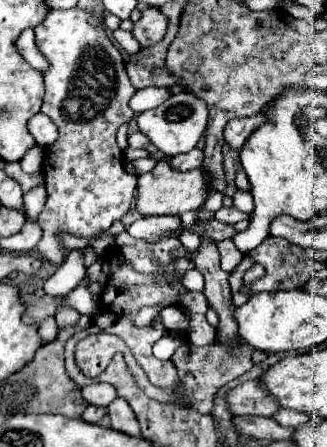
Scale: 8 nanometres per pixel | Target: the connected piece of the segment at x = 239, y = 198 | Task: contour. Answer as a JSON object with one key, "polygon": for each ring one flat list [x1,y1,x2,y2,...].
{"polygon":[[237,190,233,196,233,206,237,210,243,210,243,212,253,212,253,196,249,192]]}

